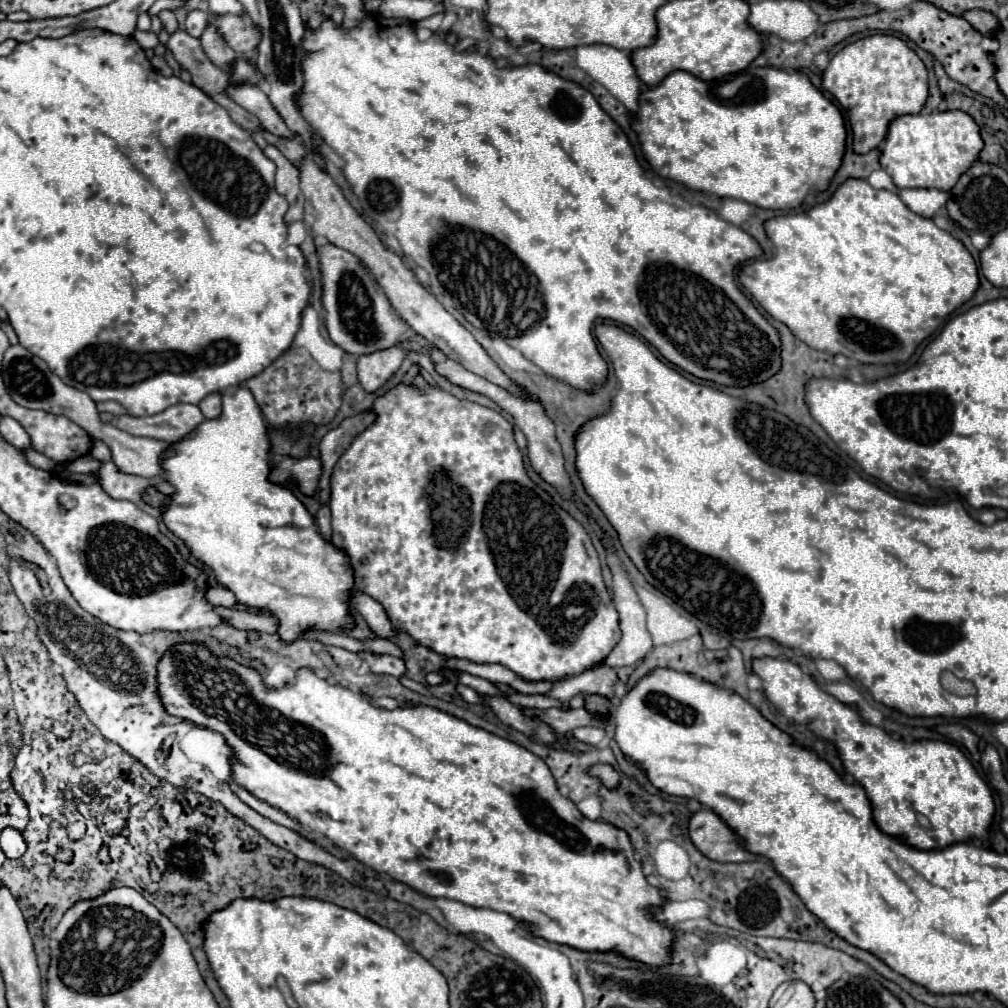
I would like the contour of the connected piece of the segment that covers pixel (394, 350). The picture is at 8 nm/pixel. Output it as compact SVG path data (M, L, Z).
M394 345L382 351L374 351L358 357L358 379L366 391L376 391L382 387L402 365L404 351Z

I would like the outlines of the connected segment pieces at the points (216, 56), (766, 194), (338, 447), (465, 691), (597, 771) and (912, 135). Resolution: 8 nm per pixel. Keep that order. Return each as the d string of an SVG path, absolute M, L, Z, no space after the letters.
M210 15L208 27L200 37L202 49L204 49L204 53L210 57L210 61L214 65L222 67L224 71L230 71L230 63L236 59L236 53L224 43L224 37L220 35L218 27L214 25L214 19L216 19L216 15Z
M748 67L744 73L738 73L736 77L710 81L710 83L702 81L702 79L696 79L694 75L690 75L686 71L674 71L658 87L648 89L640 95L640 109L634 115L632 127L638 133L644 157L650 161L650 165L656 169L658 175L680 181L680 183L688 185L690 189L696 189L696 191L714 193L718 197L742 199L746 203L762 207L762 209L784 209L784 211L786 209L798 209L808 195L818 195L818 193L826 191L830 187L836 171L840 169L842 157L844 157L844 151L846 151L846 125L844 125L844 117L838 111L838 107L830 99L826 99L810 83L810 79L804 73L798 73L798 71L786 73L786 71L774 69L774 67Z
M364 411L358 413L356 417L344 419L340 423L340 427L332 429L330 433L326 433L326 437L320 443L320 461L322 461L323 472L320 477L318 487L320 489L320 503L328 503L330 499L330 477L336 461L340 459L340 455L350 447L350 443L354 441L354 437L358 433L362 433L370 423L372 423L374 413L372 411Z
M458 685L458 693L462 695L462 699L466 701L466 703L474 703L474 705L486 705L486 699L478 693L478 691L474 691L472 687L466 687L466 685Z
M596 765L596 767L592 767L592 775L602 779L602 783L606 787L616 787L616 783L618 783L618 771L614 771L610 765Z
M964 111L902 115L896 117L888 127L880 165L900 189L934 187L950 191L960 175L964 175L974 165L982 149L984 141L980 135L980 127Z

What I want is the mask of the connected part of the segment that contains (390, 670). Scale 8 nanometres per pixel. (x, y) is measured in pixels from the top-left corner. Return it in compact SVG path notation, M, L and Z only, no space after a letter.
M358 653L362 659L366 659L372 667L374 673L388 673L388 675L394 675L394 677L402 677L404 675L404 661L398 659L398 657L392 657L392 655L372 655L372 653Z

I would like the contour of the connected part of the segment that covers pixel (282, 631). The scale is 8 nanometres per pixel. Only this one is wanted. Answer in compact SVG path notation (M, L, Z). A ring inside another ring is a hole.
M236 387L234 389L234 395L232 393L224 393L222 395L222 415L216 417L216 419L204 419L194 431L190 431L184 439L180 441L174 441L170 443L162 455L160 455L160 467L164 471L164 481L170 483L174 487L174 493L172 495L164 495L160 493L154 485L150 485L146 489L146 493L142 495L144 503L156 507L156 509L162 509L162 521L164 525L168 527L168 531L172 531L178 539L184 541L184 545L192 551L192 557L196 557L200 563L204 563L206 567L210 567L216 575L216 581L234 593L236 601L240 605L246 605L246 607L252 607L252 609L264 609L268 611L272 617L278 619L278 637L280 641L284 643L294 643L298 641L306 631L340 631L340 629L354 629L356 627L356 621L350 613L350 601L356 593L356 573L354 573L354 567L350 563L350 557L344 549L338 549L332 541L328 541L326 537L322 537L320 529L318 529L318 523L316 519L310 515L310 511L306 509L306 505L294 495L292 489L288 489L286 485L278 485L278 483L272 483L270 481L270 467L272 461L270 461L270 449L272 449L272 443L270 443L270 433L268 433L268 427L264 423L264 417L262 417L262 411L260 407L256 405L256 401L252 399L252 393L246 389L246 387Z

